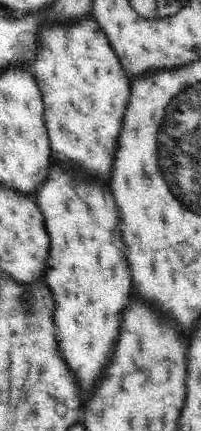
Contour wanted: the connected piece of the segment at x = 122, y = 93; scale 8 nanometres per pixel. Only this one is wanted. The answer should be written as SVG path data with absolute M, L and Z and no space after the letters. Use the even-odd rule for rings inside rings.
M87 16L85 20L77 20L77 24L45 24L45 28L41 28L39 50L33 68L35 68L35 76L39 76L37 84L43 92L45 126L49 130L53 156L59 162L69 162L73 166L79 166L83 172L89 172L99 178L107 178L117 150L117 134L123 128L123 116L125 116L131 84L109 40L101 32L97 20Z

